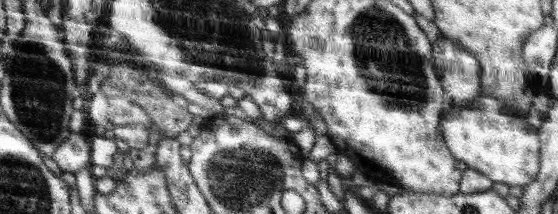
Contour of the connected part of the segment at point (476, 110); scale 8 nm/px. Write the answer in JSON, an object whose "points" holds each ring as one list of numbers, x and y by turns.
{"points":[[479,94,467,108,459,110,449,106,442,120,447,149,467,167,484,174,493,182,525,187,534,181,533,176,537,176,540,169,541,144,537,132,533,132,533,126,516,115,499,112,495,102,497,99]]}

